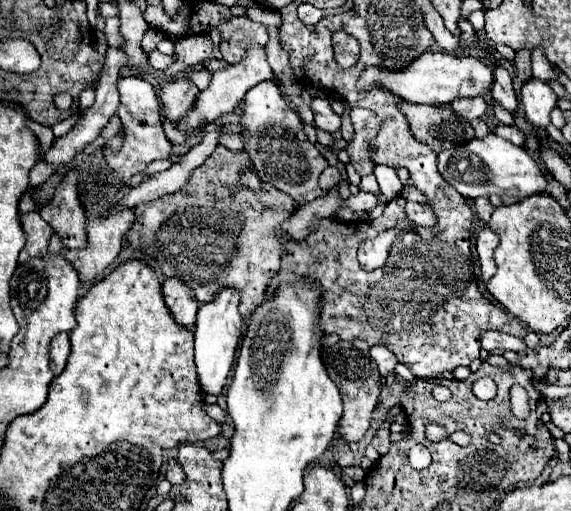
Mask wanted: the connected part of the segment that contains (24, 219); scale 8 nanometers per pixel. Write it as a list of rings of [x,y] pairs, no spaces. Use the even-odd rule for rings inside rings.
[[[39,212],[23,214],[19,220],[21,220],[21,228],[27,236],[27,242],[19,254],[19,264],[25,264],[31,258],[41,258],[47,254],[47,246],[49,246],[49,238],[53,236],[53,230],[39,216]]]

